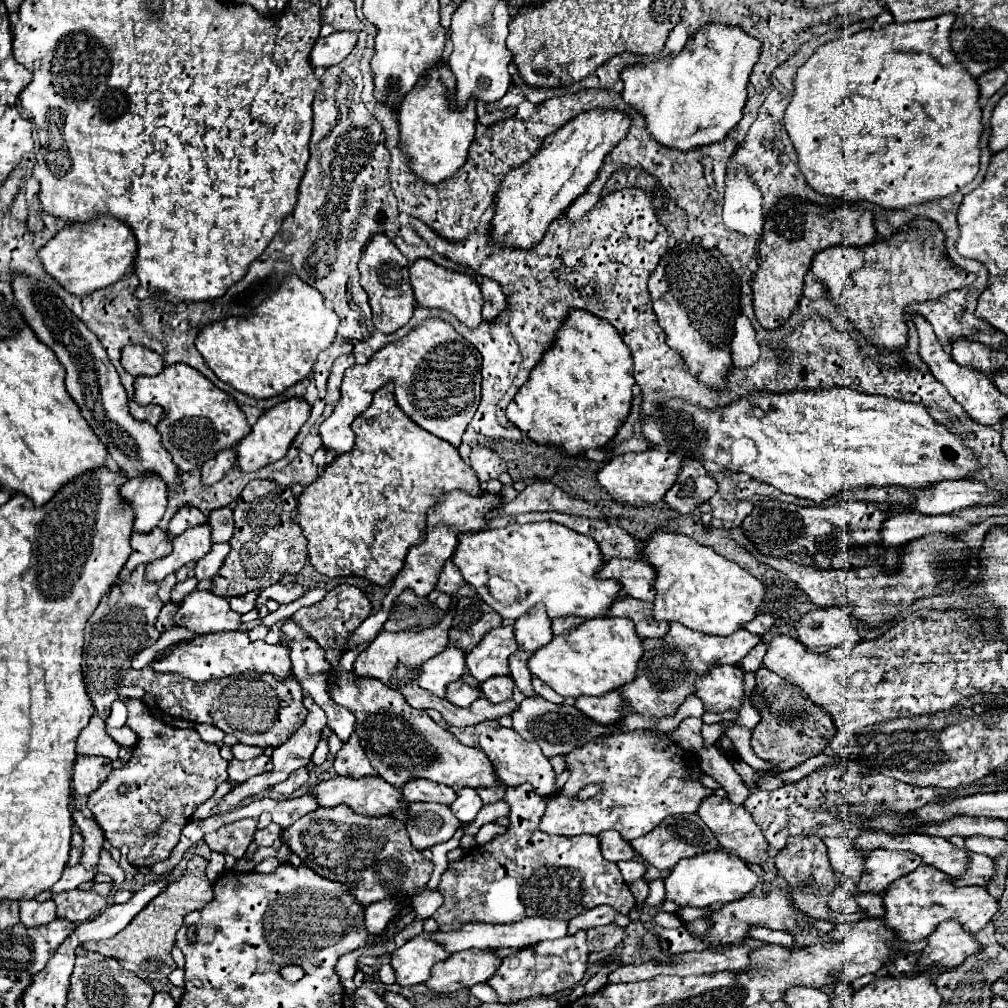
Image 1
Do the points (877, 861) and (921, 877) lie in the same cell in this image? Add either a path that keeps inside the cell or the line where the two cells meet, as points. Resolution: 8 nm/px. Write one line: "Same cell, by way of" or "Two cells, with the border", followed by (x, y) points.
Two cells, with the border (884, 892), (898, 878), (913, 872), (923, 863)

